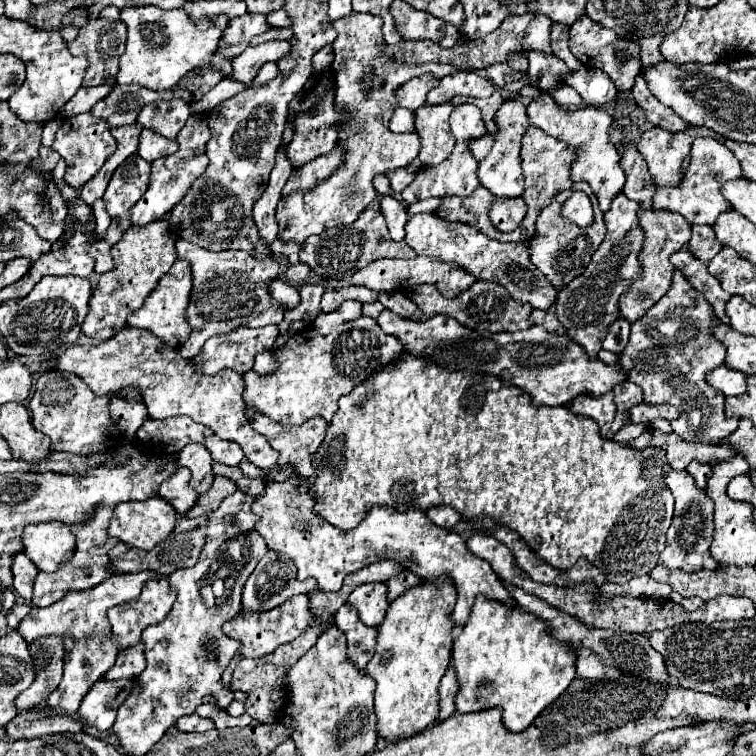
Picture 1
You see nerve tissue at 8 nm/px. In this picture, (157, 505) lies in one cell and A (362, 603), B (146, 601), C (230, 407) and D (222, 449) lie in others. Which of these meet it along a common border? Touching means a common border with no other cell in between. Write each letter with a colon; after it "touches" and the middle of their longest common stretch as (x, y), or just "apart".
A: apart
B: apart
C: apart
D: apart

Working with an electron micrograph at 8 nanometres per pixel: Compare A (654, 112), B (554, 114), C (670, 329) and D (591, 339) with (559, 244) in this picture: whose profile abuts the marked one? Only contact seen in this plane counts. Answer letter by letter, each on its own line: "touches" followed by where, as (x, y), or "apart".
A: apart
B: touches (592, 192)
C: apart
D: touches (592, 253)

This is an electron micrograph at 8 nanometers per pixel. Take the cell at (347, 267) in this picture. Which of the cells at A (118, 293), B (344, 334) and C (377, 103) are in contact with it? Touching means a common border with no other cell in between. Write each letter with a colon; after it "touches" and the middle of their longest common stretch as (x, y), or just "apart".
A: apart
B: apart
C: touches (334, 226)

